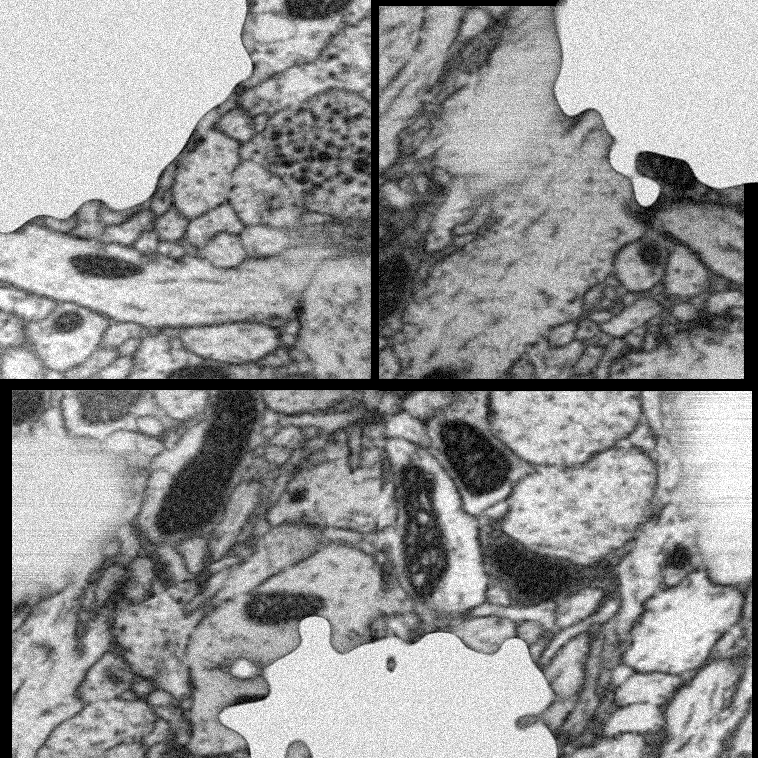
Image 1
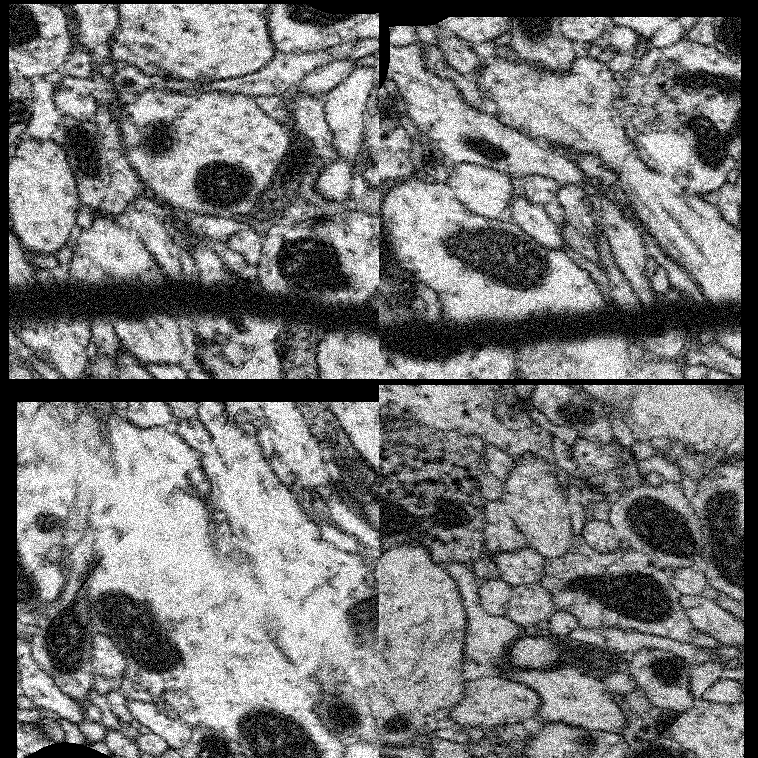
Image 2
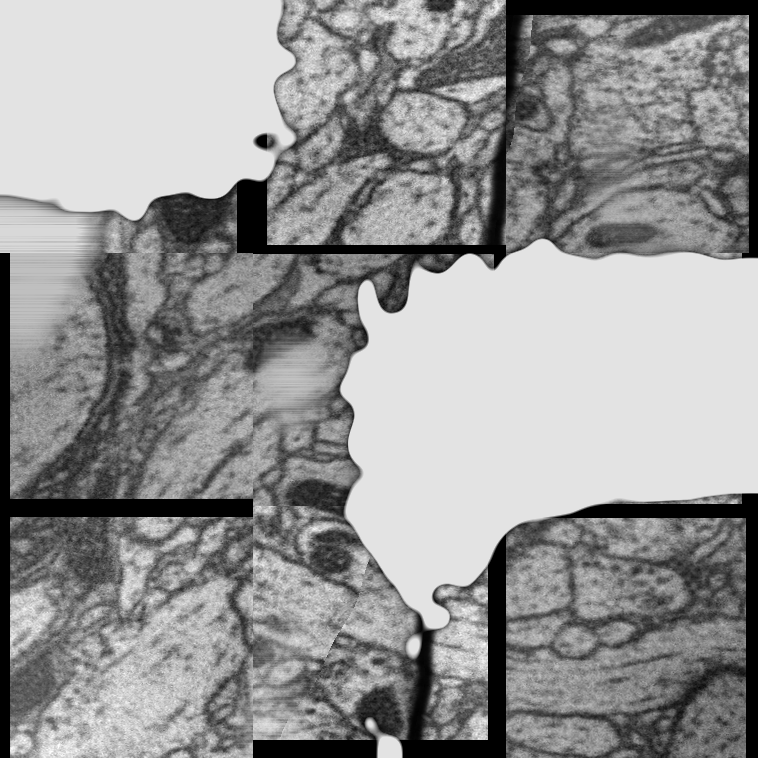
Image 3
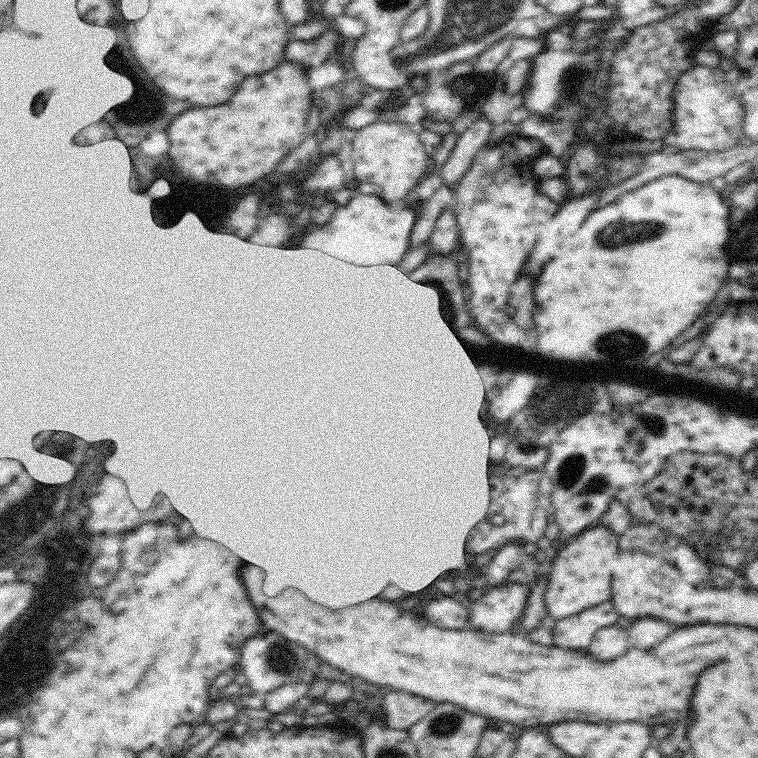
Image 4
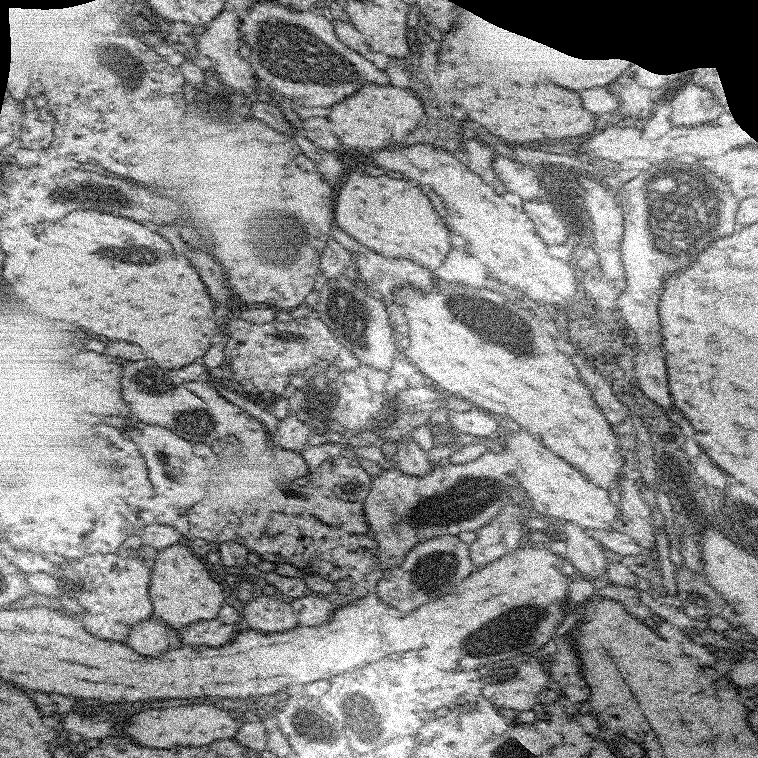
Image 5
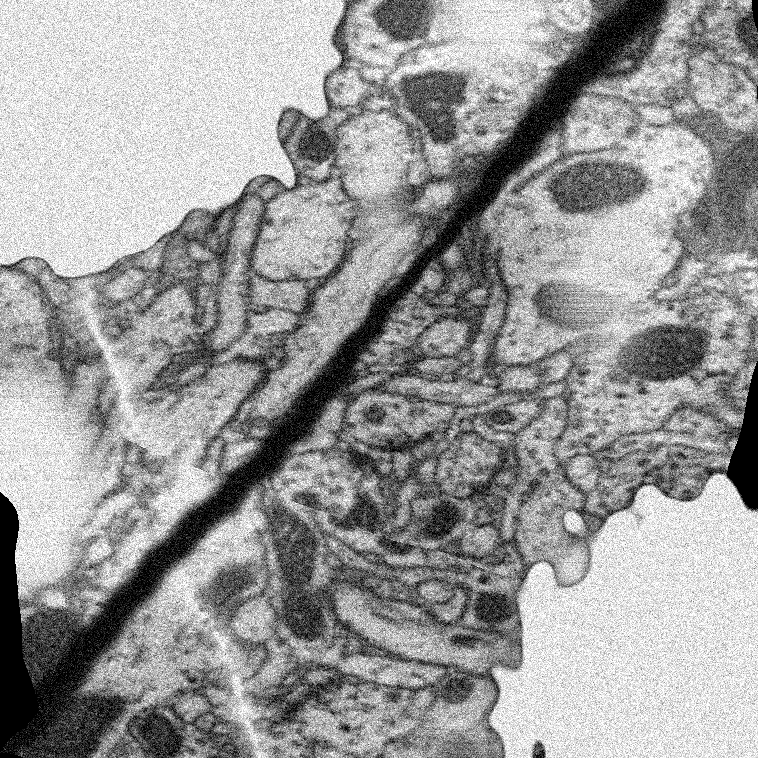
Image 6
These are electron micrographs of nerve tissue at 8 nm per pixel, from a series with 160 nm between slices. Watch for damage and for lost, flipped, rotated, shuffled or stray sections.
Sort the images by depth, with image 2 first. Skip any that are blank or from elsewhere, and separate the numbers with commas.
2, 6, 1, 4, 3, 5

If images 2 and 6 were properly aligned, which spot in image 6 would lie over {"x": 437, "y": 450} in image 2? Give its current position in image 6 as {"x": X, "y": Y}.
{"x": 656, "y": 455}

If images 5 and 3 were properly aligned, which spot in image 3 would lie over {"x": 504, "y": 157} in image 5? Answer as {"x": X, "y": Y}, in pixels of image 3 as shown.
{"x": 300, "y": 153}

